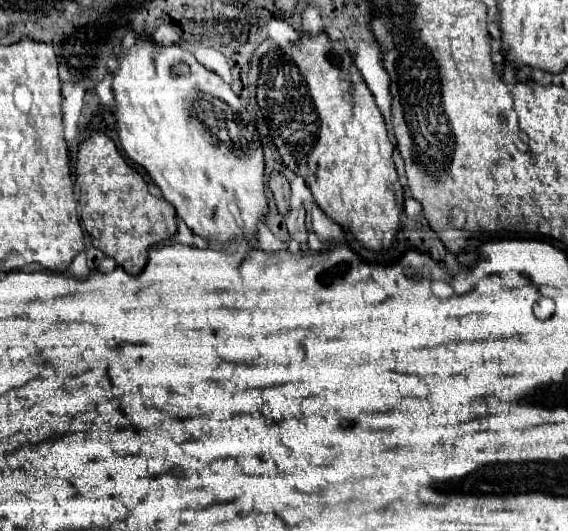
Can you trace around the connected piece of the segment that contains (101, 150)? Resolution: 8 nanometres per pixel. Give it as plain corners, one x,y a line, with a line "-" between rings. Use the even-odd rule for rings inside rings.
92,130
88,138
78,144
76,180
80,184
80,220
92,244
106,256
112,256
128,274
142,272
148,262
148,248
170,240
176,232
174,206
148,192
144,176
122,158
102,130

